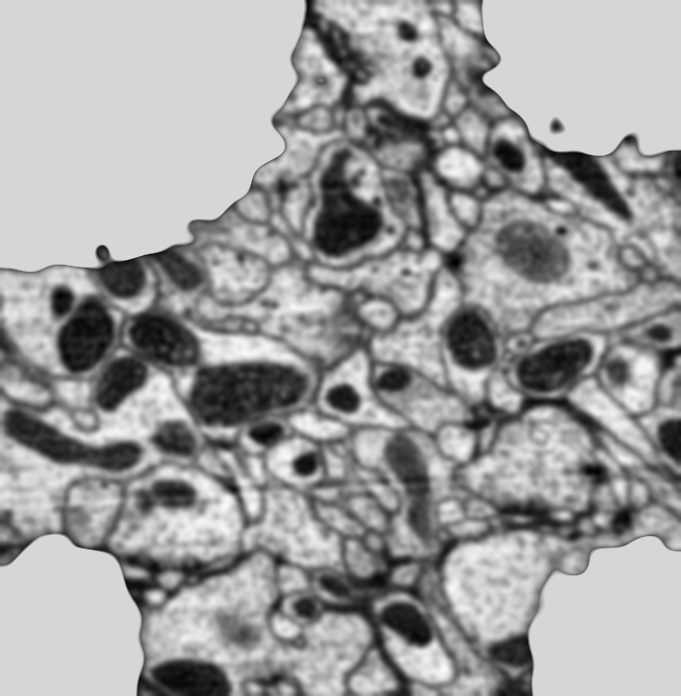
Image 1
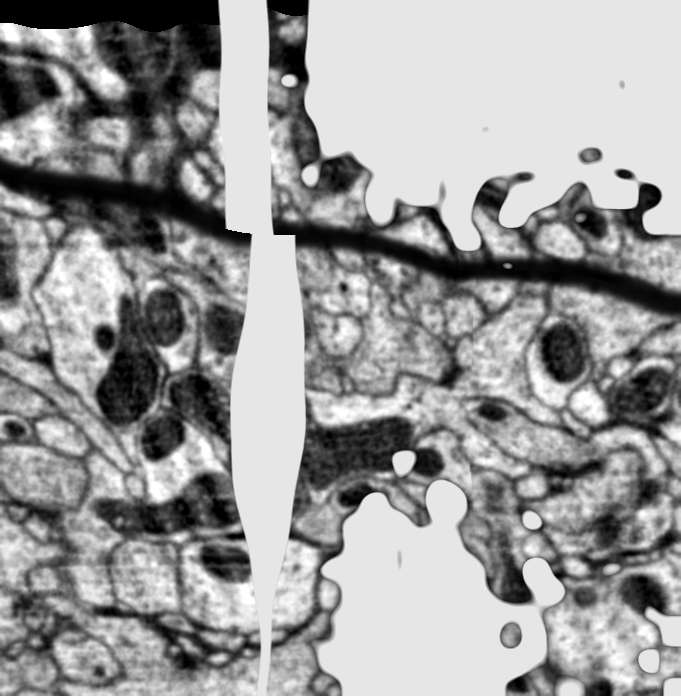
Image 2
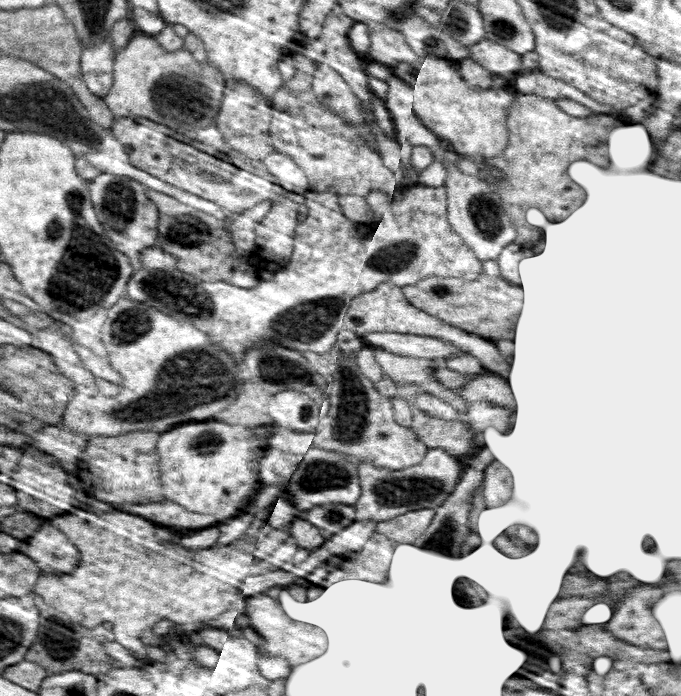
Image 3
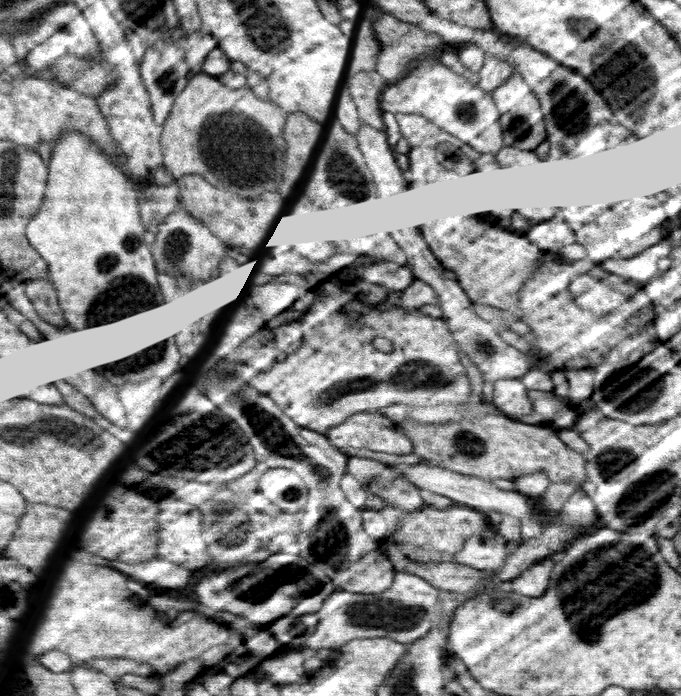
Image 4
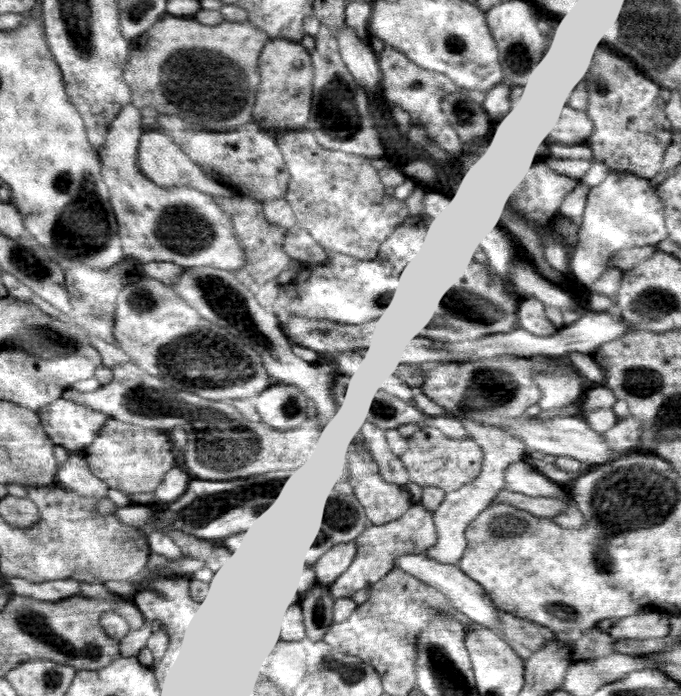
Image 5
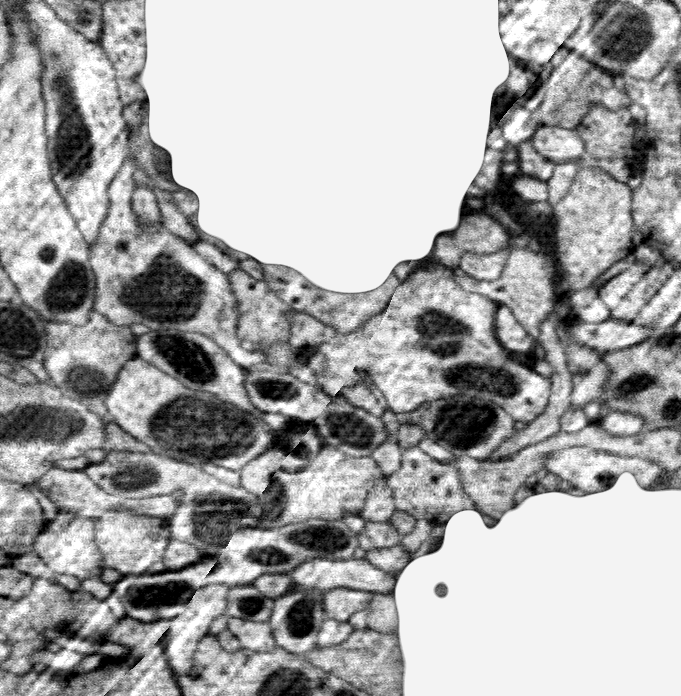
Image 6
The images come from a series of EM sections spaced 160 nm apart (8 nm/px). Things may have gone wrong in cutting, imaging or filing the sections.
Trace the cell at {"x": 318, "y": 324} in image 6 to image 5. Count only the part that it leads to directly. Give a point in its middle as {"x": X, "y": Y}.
{"x": 298, "y": 243}

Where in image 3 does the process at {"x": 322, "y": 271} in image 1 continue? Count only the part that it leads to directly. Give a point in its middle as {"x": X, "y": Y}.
{"x": 331, "y": 153}

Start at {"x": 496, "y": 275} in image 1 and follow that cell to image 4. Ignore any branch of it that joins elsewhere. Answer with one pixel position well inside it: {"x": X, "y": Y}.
{"x": 567, "y": 337}

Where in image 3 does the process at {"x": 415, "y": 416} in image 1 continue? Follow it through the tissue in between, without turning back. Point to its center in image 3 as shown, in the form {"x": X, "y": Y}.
{"x": 490, "y": 307}

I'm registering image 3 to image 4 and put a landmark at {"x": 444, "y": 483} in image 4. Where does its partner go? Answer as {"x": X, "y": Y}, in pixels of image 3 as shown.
{"x": 462, "y": 353}

